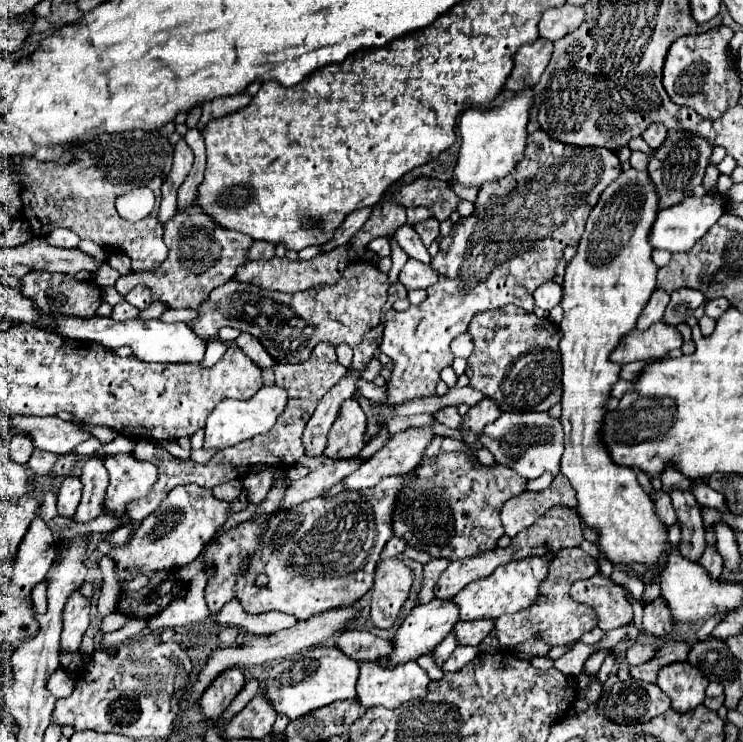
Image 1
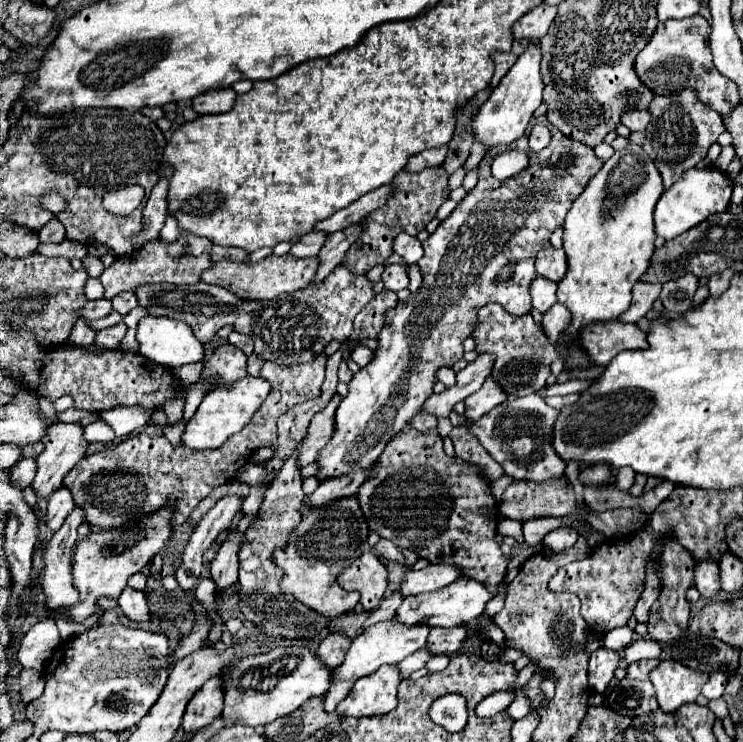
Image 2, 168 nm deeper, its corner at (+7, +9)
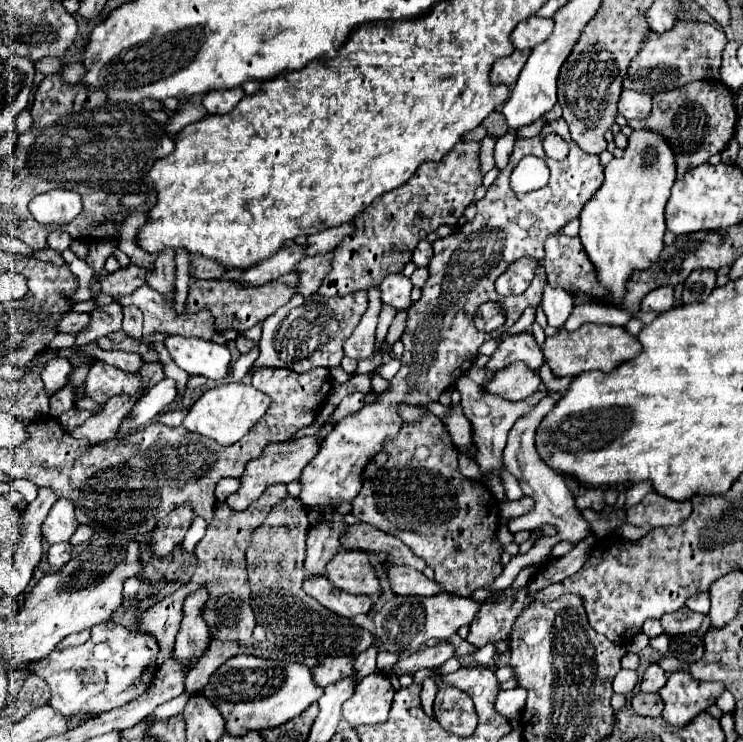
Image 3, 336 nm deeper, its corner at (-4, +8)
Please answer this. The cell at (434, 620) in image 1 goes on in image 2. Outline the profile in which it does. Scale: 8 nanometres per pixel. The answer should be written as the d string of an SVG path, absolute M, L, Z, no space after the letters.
M393 619L377 623L377 625L369 627L367 631L363 631L359 637L353 639L353 645L349 647L343 665L333 671L329 691L325 693L325 701L323 701L325 711L327 713L335 711L337 703L343 701L349 695L349 691L353 689L353 683L357 679L361 679L361 677L365 677L369 673L375 673L381 665L397 665L407 655L411 655L411 653L419 651L421 647L425 647L427 635L429 635L429 629L425 629L421 625L415 625L413 629L405 629L405 625L393 625Z

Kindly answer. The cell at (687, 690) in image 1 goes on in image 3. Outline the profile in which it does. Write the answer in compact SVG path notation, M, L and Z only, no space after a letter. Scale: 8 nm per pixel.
M678 670L670 674L668 682L660 688L664 700L662 718L672 726L686 726L696 714L704 712L724 692L720 682L696 682L692 674Z

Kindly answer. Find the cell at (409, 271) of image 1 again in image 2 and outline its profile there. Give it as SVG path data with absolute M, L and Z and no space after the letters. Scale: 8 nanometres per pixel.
M385 265L385 271L381 275L383 287L397 293L401 289L407 287L409 279L407 279L407 269L403 265Z

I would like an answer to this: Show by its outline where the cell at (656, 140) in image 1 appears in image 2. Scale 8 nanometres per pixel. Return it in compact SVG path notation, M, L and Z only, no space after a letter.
M635 109L635 111L625 111L625 113L621 115L621 123L627 125L631 131L641 131L641 129L645 129L645 125L649 123L649 113L647 113L647 111L639 111L639 109Z

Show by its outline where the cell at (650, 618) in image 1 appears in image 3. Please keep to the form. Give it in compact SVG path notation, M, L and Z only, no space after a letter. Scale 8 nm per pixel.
M680 608L672 614L664 614L664 618L660 618L662 628L668 636L680 636L680 634L688 634L688 632L696 632L702 624L704 616L696 614L688 608Z

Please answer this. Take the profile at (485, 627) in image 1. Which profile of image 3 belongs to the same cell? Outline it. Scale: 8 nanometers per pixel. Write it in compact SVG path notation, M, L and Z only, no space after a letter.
M438 642L436 646L426 646L410 654L408 658L398 660L398 664L394 666L394 674L402 676L402 674L414 674L422 668L434 668L434 666L444 664L454 654L456 654L456 648L450 642Z

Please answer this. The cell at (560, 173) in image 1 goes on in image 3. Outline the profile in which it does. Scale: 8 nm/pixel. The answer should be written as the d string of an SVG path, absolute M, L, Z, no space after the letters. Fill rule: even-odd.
M558 118L550 124L544 124L540 136L534 136L534 138L528 138L528 140L518 140L514 144L514 152L510 156L510 162L508 166L498 174L498 178L494 180L494 184L486 190L484 198L476 202L476 216L474 220L466 222L464 226L458 228L458 232L452 232L444 238L438 238L432 246L434 246L434 256L428 264L428 270L430 270L430 278L426 282L426 286L422 288L422 298L418 302L412 302L410 310L408 310L408 320L406 320L406 330L402 334L402 344L404 344L404 354L402 354L402 360L400 360L400 370L398 374L390 380L390 388L384 390L384 392L372 392L376 396L374 402L370 404L364 404L364 408L360 408L358 412L352 412L350 416L342 418L340 422L334 424L334 430L324 438L322 446L320 446L320 452L316 454L316 458L312 458L312 462L304 468L300 480L302 480L302 492L300 492L300 500L308 506L308 508L318 508L320 512L328 512L332 510L332 502L336 500L346 500L346 502L352 502L354 496L360 492L360 486L362 486L362 472L364 472L364 466L368 464L368 460L374 458L374 454L378 454L382 450L382 442L386 442L386 438L396 438L396 434L402 430L404 426L404 418L400 416L398 412L398 406L400 404L410 404L410 406L416 406L416 408L426 408L428 404L432 402L438 402L440 394L444 390L448 390L450 386L456 384L456 380L460 376L464 376L470 366L474 364L476 360L476 350L482 342L488 342L494 338L494 330L490 334L486 332L478 332L476 326L474 326L474 314L478 310L480 304L484 302L496 302L504 308L506 312L506 324L500 326L496 330L496 334L508 330L520 316L526 308L538 308L540 302L542 302L542 292L544 292L544 286L546 286L546 274L544 274L544 266L538 266L536 268L536 274L534 274L534 280L532 280L532 286L524 292L524 294L518 294L518 296L500 296L496 290L494 290L494 282L496 278L512 264L516 262L518 258L522 256L532 256L536 260L542 260L544 258L544 242L548 236L556 234L558 230L562 230L570 220L578 218L580 216L580 210L582 206L594 196L594 192L602 186L604 182L604 166L600 164L600 158L596 154L586 154L584 150L580 150L580 146L572 144L572 138L570 138L570 130L568 130L568 124L564 122L564 118ZM548 132L556 132L560 134L568 144L570 144L570 154L568 158L564 160L550 160L550 158L544 158L550 166L550 180L544 188L540 190L534 190L534 192L526 192L526 194L516 194L510 184L508 184L508 176L512 172L512 168L518 164L518 160L526 154L542 154L542 140Z

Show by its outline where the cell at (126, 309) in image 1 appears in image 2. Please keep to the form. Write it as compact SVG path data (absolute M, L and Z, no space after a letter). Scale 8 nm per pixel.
M97 299L97 301L87 301L87 305L83 309L79 309L77 315L83 319L101 319L109 313L111 313L111 301Z

